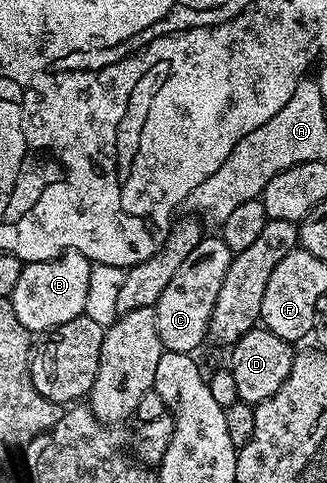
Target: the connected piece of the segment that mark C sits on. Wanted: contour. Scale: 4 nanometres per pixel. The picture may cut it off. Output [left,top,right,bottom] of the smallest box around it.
[155,238,233,355]

